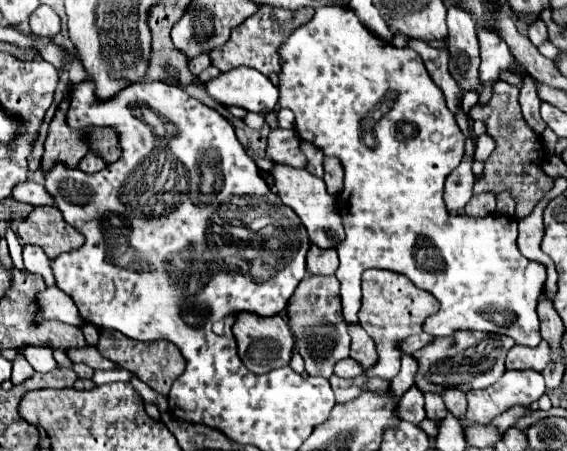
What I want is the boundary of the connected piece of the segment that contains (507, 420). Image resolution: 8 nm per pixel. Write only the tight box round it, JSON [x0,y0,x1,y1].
[493,407,531,431]

